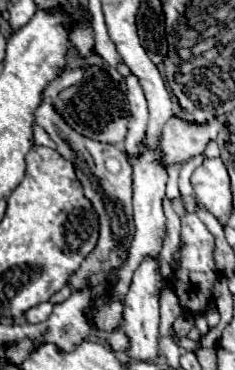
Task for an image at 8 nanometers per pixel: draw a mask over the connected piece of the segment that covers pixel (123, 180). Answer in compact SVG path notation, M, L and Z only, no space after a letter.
M44 100L36 112L34 112L34 122L38 126L42 126L46 130L46 134L52 138L52 142L56 144L56 150L68 158L70 162L74 162L78 180L82 182L84 194L86 198L92 202L96 214L98 214L98 222L100 222L100 238L96 248L86 256L86 260L82 262L80 270L70 278L70 284L74 286L74 290L80 290L88 284L94 284L94 324L98 330L110 332L114 328L120 326L122 322L122 302L112 300L106 294L106 274L112 268L118 268L124 258L126 258L126 250L132 242L134 236L134 222L132 222L132 206L130 206L130 198L132 198L132 166L126 158L126 152L120 150L120 146L114 144L102 144L102 142L94 142L92 138L86 138L82 134L78 134L72 126L66 126L66 122L62 122L62 116L54 110L54 104L50 104L48 100Z

